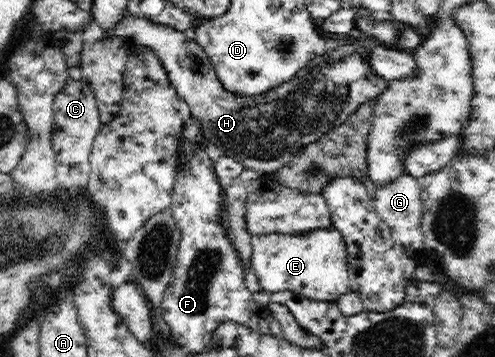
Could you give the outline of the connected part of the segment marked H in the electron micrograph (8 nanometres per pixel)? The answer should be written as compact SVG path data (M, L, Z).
M125 16L109 32L95 23L85 26L82 31L85 43L105 40L107 35L119 36L130 43L154 49L179 98L190 106L192 116L202 127L205 141L215 144L221 156L234 158L246 169L258 174L279 170L291 162L304 146L343 124L365 102L376 101L379 94L387 90L388 80L367 64L367 44L359 46L359 52L365 52L365 58L357 52L342 59L317 55L289 82L266 93L247 96L231 93L223 87L223 83L219 83L205 49L187 32L157 24L147 17L133 16Z

